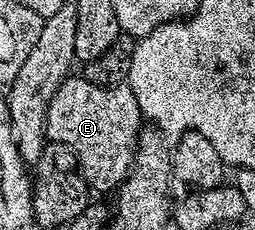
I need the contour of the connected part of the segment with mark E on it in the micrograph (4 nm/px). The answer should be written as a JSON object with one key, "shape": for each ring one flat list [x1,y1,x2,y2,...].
{"shape":[[68,77,48,103,44,119,46,138,52,143,69,145,79,159,82,174,99,191,114,192,131,172,135,146,145,120,139,111,137,97,130,87,98,87,82,77]]}

